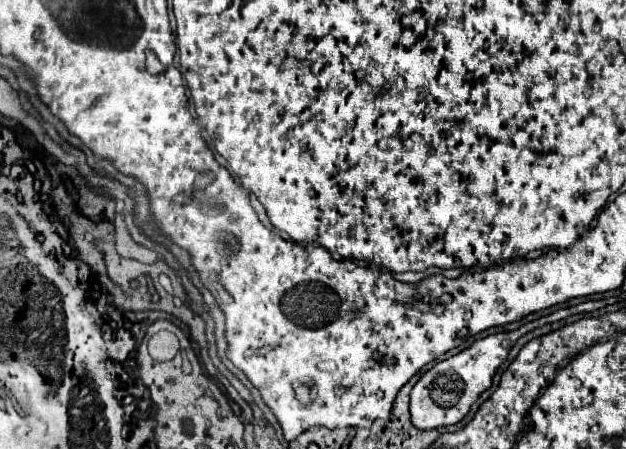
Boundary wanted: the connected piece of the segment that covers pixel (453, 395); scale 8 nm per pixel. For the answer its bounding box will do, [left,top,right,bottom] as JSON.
[411,331,521,431]

